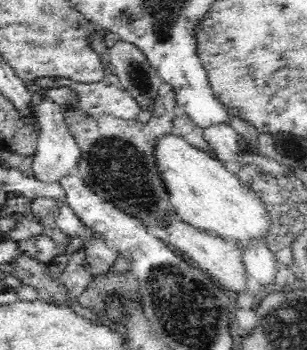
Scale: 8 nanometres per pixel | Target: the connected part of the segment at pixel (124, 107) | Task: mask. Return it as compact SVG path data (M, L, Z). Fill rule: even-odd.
M98 55L104 65L104 76L99 81L83 83L65 78L63 87L79 92L77 103L71 106L71 110L84 111L91 116L113 115L120 119L137 119L141 112L140 103L120 84L117 75L109 71L108 55Z

